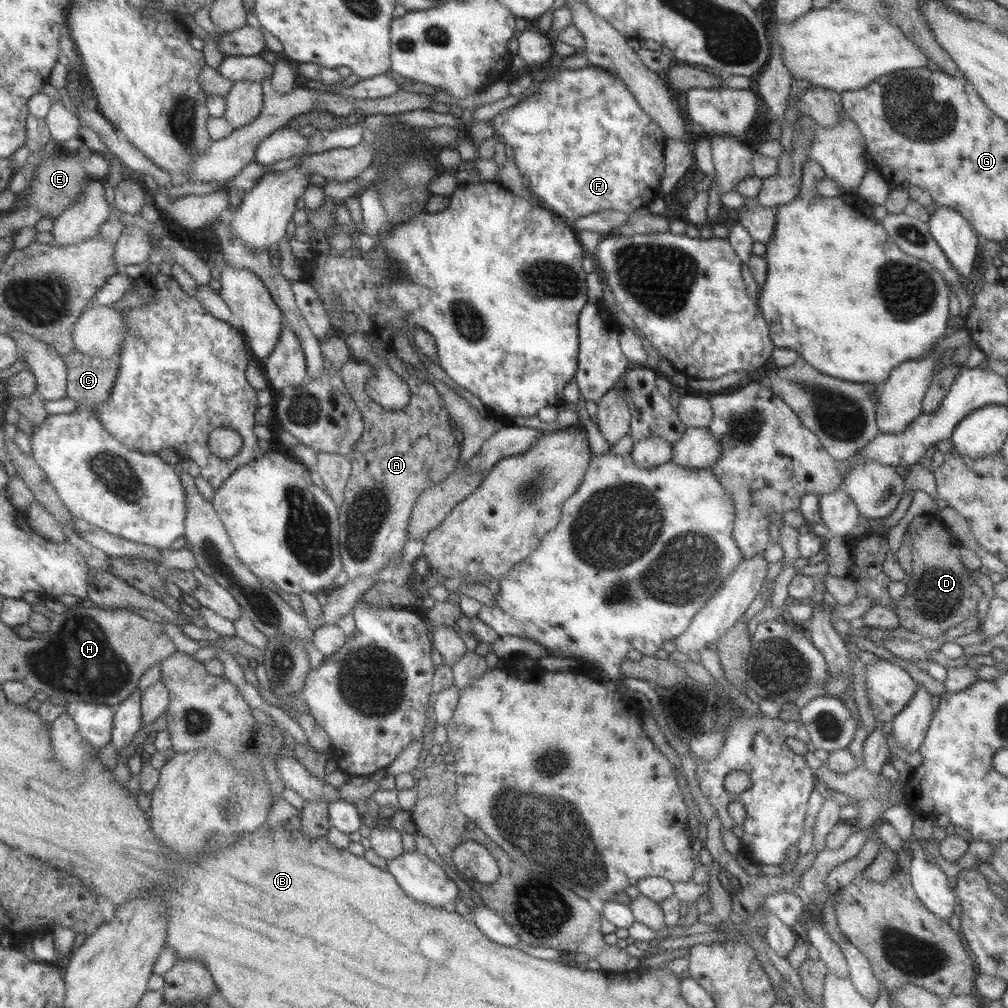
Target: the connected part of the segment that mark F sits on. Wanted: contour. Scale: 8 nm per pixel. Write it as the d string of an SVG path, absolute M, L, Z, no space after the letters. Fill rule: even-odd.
M600 67L559 69L551 79L541 83L537 92L521 97L489 123L493 125L495 137L511 146L514 163L529 180L528 189L535 198L569 224L580 216L600 210L634 212L647 206L659 192L666 140L661 127L641 110L620 78Z

